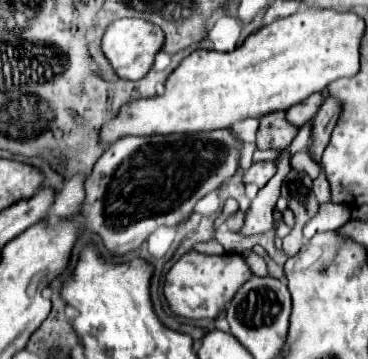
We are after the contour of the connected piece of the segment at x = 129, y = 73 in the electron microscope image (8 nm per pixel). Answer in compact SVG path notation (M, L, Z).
M125 18L117 20L107 26L103 40L101 40L101 52L107 58L109 66L115 70L119 78L125 80L141 80L153 66L153 58L163 46L163 32L159 26L139 20L139 18Z

